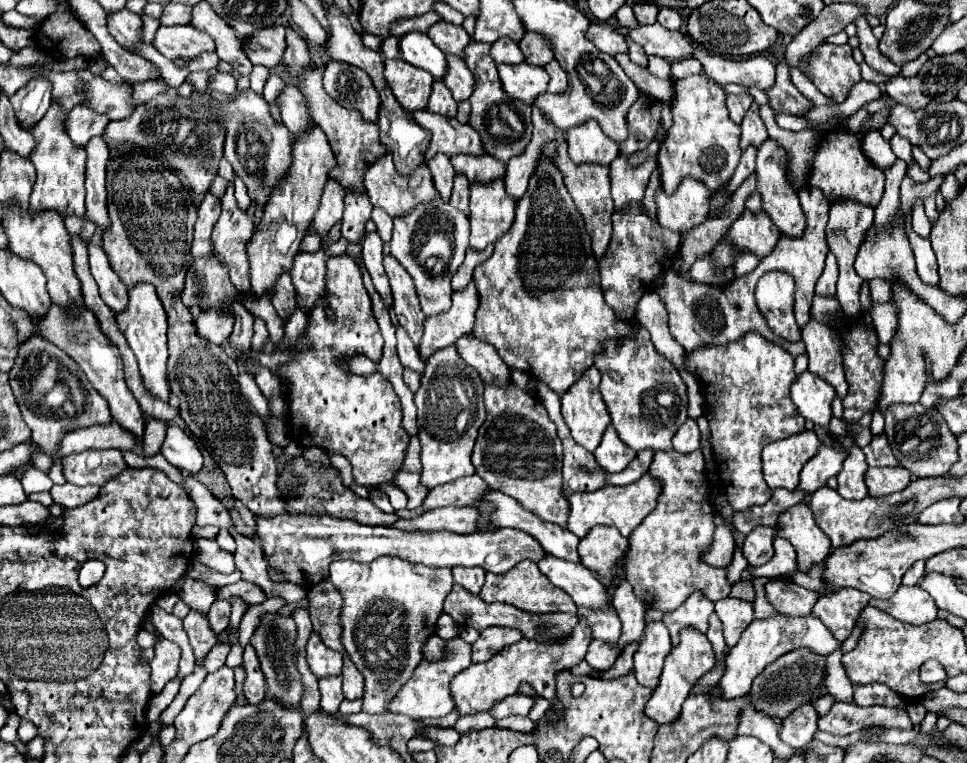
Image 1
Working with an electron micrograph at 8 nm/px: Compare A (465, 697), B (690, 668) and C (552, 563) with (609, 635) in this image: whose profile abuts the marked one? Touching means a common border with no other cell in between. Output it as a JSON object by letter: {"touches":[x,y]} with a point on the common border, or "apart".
{"A":{"touches":[588,625]},"B":"apart","C":{"touches":[593,608]}}

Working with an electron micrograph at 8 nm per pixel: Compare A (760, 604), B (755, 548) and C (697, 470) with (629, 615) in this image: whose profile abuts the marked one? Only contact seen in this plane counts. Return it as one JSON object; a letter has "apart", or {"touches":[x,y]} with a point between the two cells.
{"A":"apart","B":"apart","C":{"touches":[632,588]}}

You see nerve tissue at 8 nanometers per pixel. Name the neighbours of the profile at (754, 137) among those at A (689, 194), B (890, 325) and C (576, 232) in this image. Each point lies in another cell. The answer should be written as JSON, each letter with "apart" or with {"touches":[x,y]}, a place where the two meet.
{"A":"apart","B":"apart","C":"apart"}

